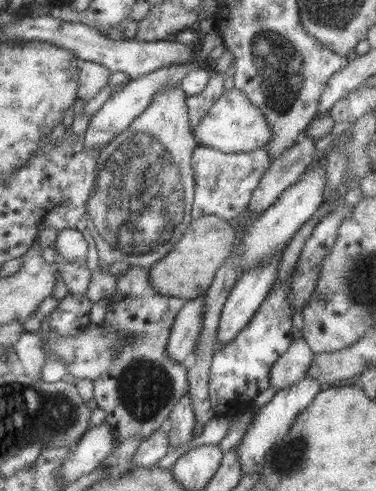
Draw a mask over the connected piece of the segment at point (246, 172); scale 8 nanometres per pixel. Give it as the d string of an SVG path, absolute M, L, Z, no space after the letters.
M196 145L191 154L190 166L195 183L191 204L191 220L213 214L224 220L240 218L248 205L252 190L257 188L264 171L270 166L266 149L256 147L248 152L222 153L207 146Z

